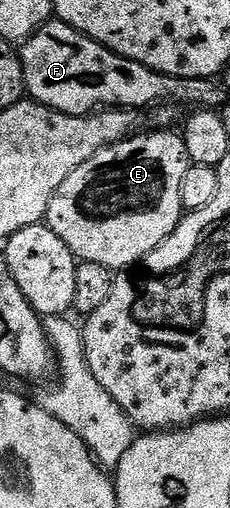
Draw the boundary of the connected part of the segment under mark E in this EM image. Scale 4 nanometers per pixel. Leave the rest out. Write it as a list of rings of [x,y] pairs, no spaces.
[[[180,132],[137,136],[130,136],[118,145],[108,145],[99,151],[99,155],[87,159],[83,167],[75,167],[51,199],[45,221],[49,229],[71,247],[78,262],[99,263],[114,271],[128,270],[155,251],[155,247],[169,238],[181,221],[181,184],[191,164],[184,136]]]

